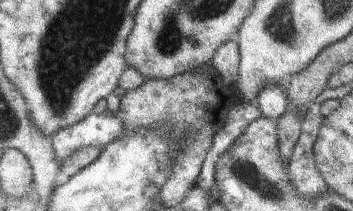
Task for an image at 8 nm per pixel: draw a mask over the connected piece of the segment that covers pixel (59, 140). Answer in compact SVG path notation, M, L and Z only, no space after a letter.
M118 112L103 115L91 113L78 123L59 129L49 138L61 164L64 158L77 149L95 145L104 147L114 141L123 132L122 126Z

